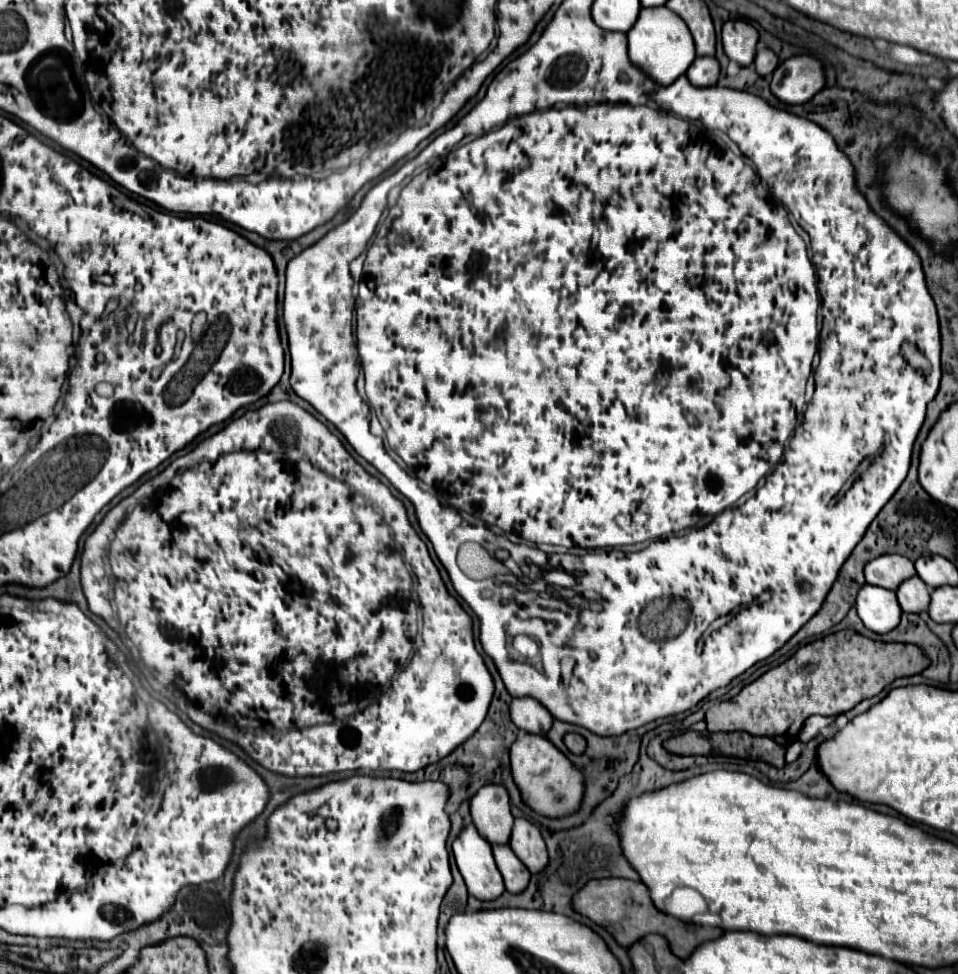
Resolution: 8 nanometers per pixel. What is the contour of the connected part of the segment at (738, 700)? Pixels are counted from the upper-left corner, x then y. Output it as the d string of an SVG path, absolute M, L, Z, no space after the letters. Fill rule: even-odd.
M840 630L834 634L828 634L820 640L814 640L786 660L784 664L768 670L762 674L756 682L744 686L738 696L734 696L734 712L730 716L730 700L714 704L706 712L706 724L710 732L730 732L730 730L744 730L754 736L768 736L776 740L780 746L790 746L792 740L798 738L802 722L812 716L838 716L842 712L852 710L858 702L876 696L882 692L888 684L892 684L898 678L920 674L924 668L928 668L928 658L922 654L922 650L914 644L886 644L886 642L874 642L854 630Z

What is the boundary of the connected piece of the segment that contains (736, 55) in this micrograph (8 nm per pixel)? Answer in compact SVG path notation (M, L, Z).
M728 20L722 26L722 46L730 60L740 66L748 66L754 60L754 48L758 42L758 32L744 20Z

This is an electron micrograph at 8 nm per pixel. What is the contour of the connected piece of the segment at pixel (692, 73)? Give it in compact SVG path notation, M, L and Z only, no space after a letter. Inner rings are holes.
M696 58L686 70L686 76L694 86L714 86L720 76L720 64L716 58Z

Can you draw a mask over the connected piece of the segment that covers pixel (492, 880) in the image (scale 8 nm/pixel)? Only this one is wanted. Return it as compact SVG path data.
M474 824L460 830L458 838L452 842L452 852L468 892L474 898L494 900L504 892L502 874L494 864L490 842L480 836Z

